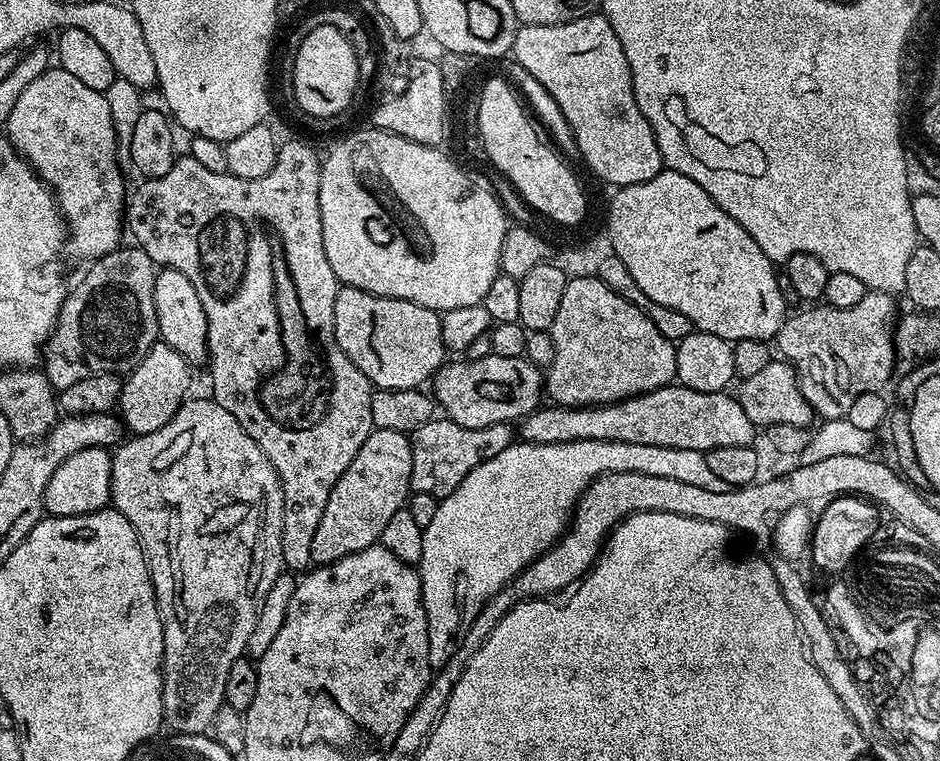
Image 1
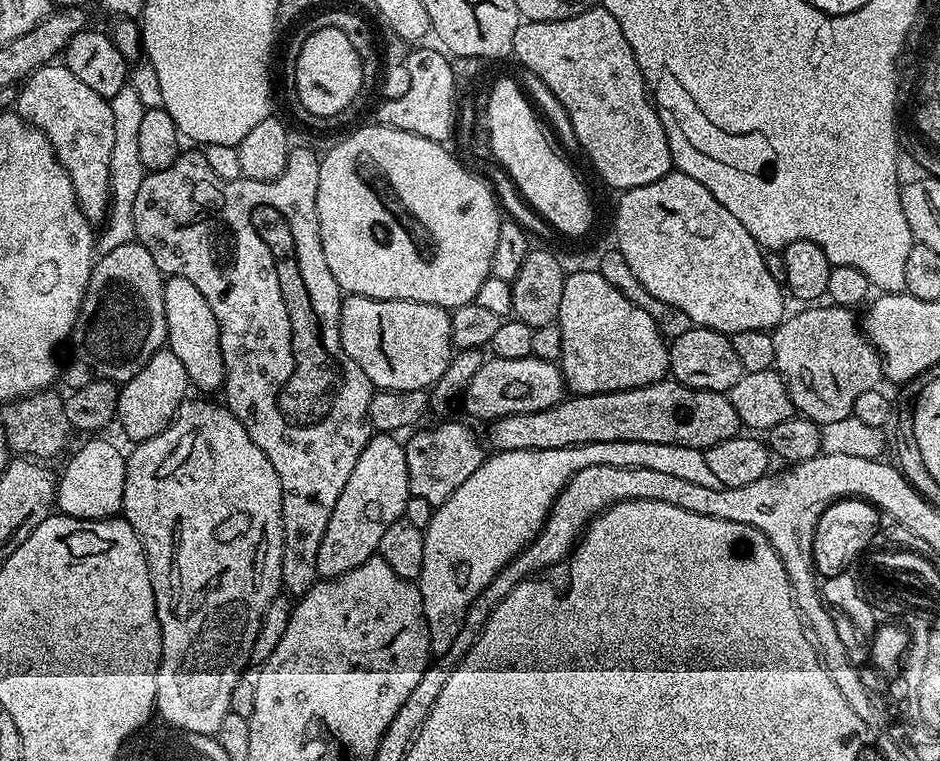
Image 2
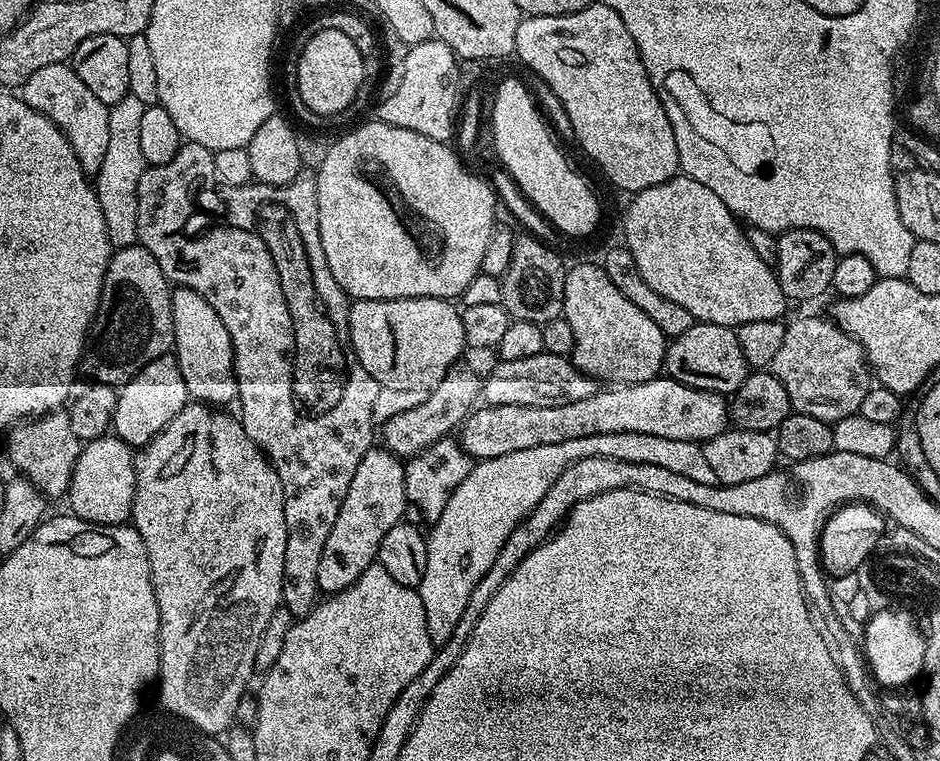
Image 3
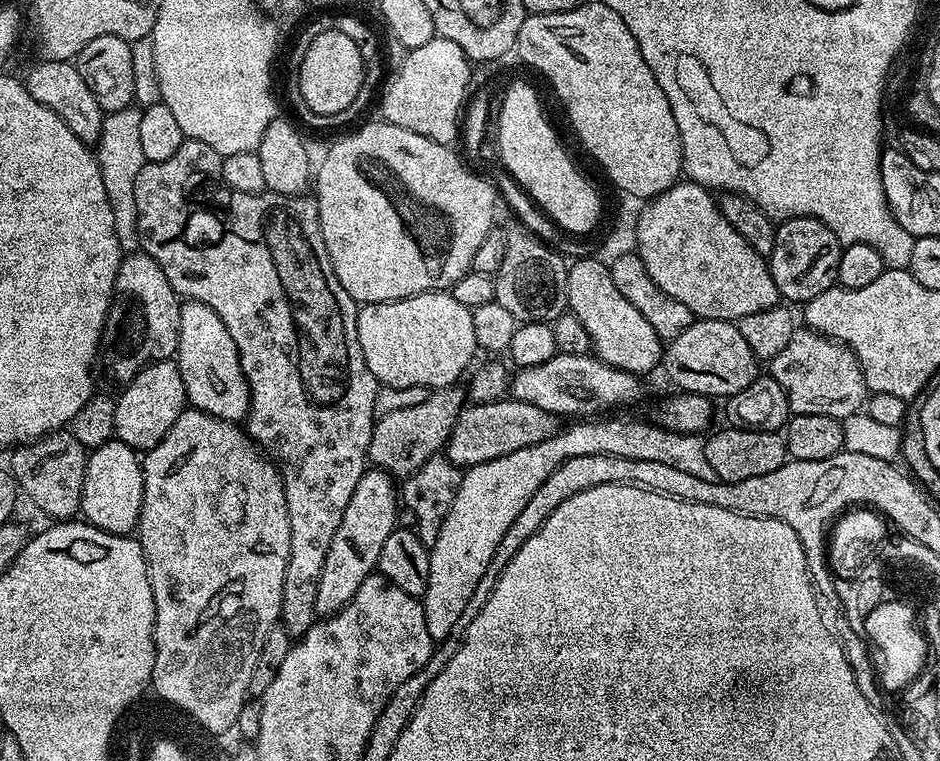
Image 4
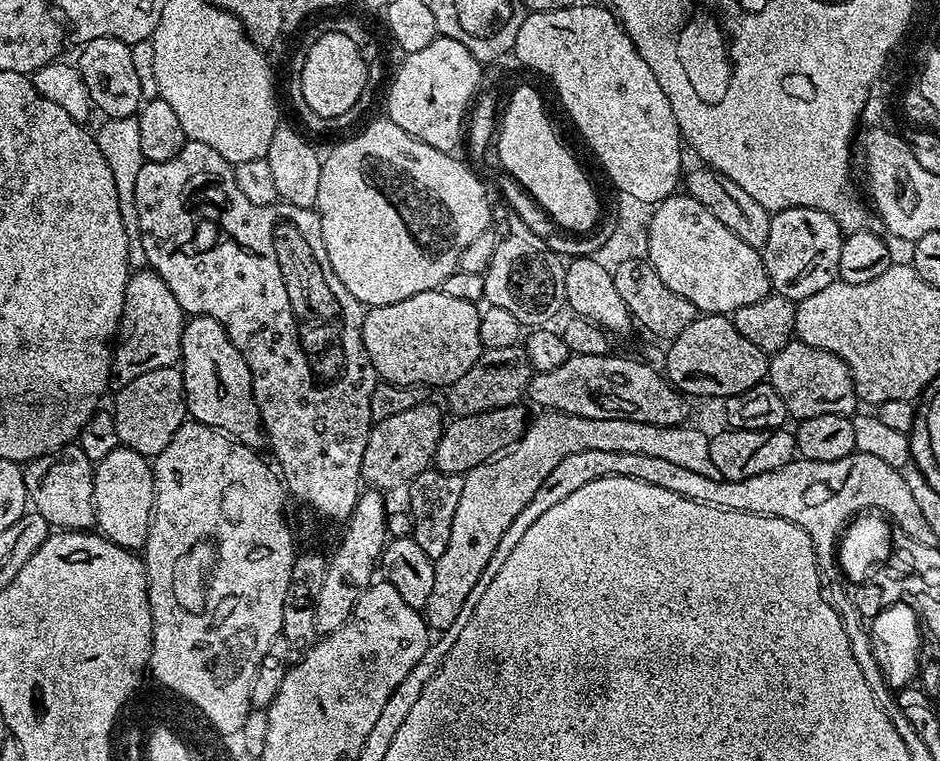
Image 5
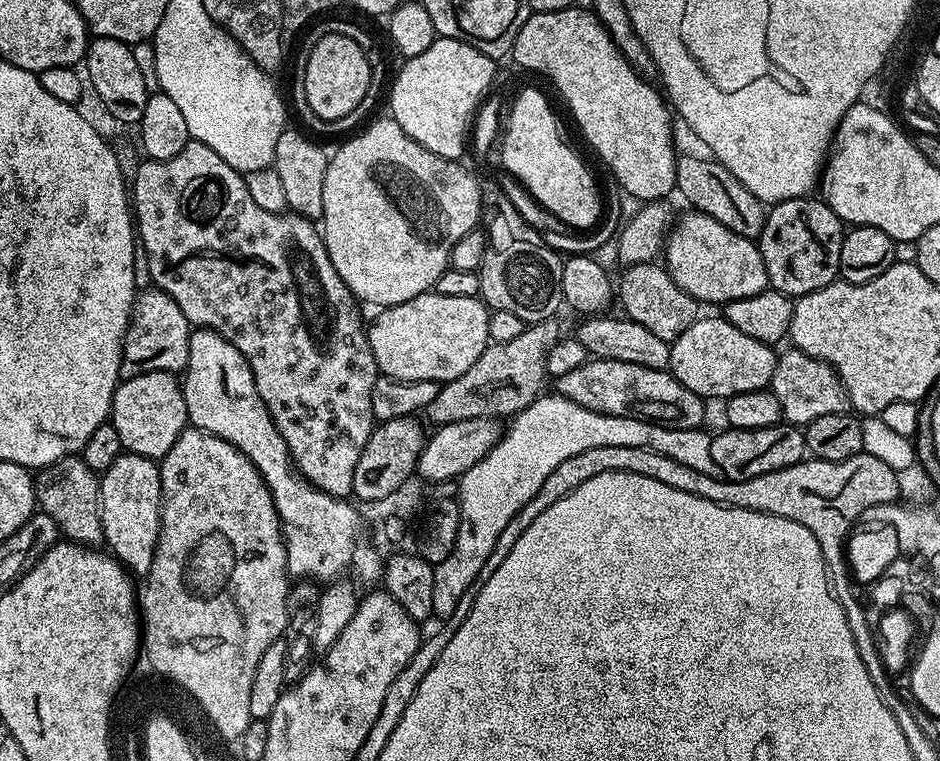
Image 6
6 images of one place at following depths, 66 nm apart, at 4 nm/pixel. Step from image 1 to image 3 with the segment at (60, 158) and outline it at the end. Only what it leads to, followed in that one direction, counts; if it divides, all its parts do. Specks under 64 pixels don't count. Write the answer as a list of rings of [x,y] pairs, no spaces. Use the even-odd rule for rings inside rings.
[[[67,63],[42,66],[42,70],[26,78],[22,98],[63,130],[84,171],[96,174],[102,166],[102,158],[105,157],[109,145],[109,105],[98,102],[98,98],[87,88],[86,82],[78,78],[76,71]]]

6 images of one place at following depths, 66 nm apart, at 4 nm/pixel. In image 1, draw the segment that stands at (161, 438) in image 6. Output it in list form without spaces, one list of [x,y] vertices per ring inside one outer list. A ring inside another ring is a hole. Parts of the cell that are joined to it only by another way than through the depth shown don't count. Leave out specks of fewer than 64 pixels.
[[[158,342],[138,362],[133,372],[127,373],[126,379],[120,386],[120,402],[118,415],[129,433],[145,436],[154,434],[154,430],[162,430],[170,418],[180,409],[188,392],[188,371],[190,365],[187,360],[170,346]]]

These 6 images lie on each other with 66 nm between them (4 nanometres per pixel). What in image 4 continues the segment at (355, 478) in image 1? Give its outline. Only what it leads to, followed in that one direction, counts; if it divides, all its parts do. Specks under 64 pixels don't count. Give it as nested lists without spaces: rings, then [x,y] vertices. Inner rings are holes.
[[[372,466],[365,471],[358,486],[354,486],[354,494],[346,505],[346,514],[342,514],[342,522],[338,522],[334,538],[330,538],[330,550],[326,550],[322,578],[318,578],[317,617],[333,616],[346,607],[350,598],[358,594],[358,586],[362,586],[362,582],[366,582],[366,578],[377,571],[382,545],[398,527],[398,488],[392,484],[395,484],[393,477]]]

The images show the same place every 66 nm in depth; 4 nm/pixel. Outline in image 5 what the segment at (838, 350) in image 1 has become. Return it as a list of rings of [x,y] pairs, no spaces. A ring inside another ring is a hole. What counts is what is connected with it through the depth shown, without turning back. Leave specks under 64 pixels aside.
[[[795,338],[781,352],[771,353],[766,380],[767,383],[774,386],[774,390],[778,390],[778,394],[782,394],[782,402],[786,402],[788,415],[796,422],[806,418],[818,418],[818,414],[852,416],[858,408],[856,387],[846,362],[842,362],[834,354],[830,354],[826,350],[806,346],[802,341]]]

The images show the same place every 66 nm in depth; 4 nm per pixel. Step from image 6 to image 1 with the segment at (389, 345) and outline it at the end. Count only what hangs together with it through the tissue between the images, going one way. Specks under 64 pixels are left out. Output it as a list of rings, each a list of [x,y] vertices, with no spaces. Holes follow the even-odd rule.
[[[337,287],[334,330],[338,346],[377,389],[406,390],[427,385],[445,363],[441,313],[392,296],[373,296],[357,288]]]

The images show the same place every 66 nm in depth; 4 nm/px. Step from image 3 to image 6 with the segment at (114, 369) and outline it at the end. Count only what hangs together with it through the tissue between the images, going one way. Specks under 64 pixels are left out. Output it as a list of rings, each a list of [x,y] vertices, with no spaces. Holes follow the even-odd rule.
[[[151,286],[137,291],[132,307],[132,317],[124,339],[124,361],[120,371],[124,374],[137,372],[183,373],[188,367],[188,333],[190,325],[186,314],[178,310],[178,302],[160,288]]]

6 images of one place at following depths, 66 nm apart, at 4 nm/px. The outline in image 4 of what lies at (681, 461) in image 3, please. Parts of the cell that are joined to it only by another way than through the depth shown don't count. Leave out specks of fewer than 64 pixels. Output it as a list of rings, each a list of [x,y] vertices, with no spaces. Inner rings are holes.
[[[584,418],[569,423],[572,424],[569,428],[568,425],[561,427],[560,431],[546,438],[546,442],[514,450],[514,454],[476,464],[464,472],[454,506],[450,506],[450,514],[446,514],[442,530],[428,553],[430,578],[422,603],[426,630],[430,630],[432,641],[442,641],[448,637],[450,630],[454,630],[454,622],[462,618],[462,609],[466,602],[470,602],[474,586],[478,586],[482,574],[486,574],[486,566],[490,566],[490,558],[494,558],[494,546],[498,546],[502,534],[506,534],[510,522],[518,518],[526,502],[530,502],[534,490],[538,490],[538,486],[542,486],[542,482],[546,482],[546,478],[550,478],[550,474],[554,474],[566,458],[574,458],[578,454],[614,454],[618,458],[662,462],[665,466],[683,470],[685,474],[716,479],[714,469],[706,458],[703,435],[666,430],[659,422],[647,424],[644,420],[608,419],[612,418]]]

